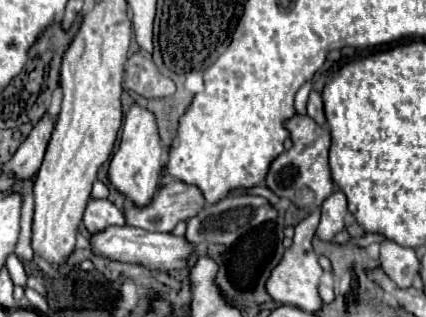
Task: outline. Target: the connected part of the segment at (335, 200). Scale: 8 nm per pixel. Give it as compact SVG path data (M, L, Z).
M337 190L321 206L321 222L317 228L319 238L333 240L333 236L345 228L343 226L345 214L347 214L347 198L341 190Z

